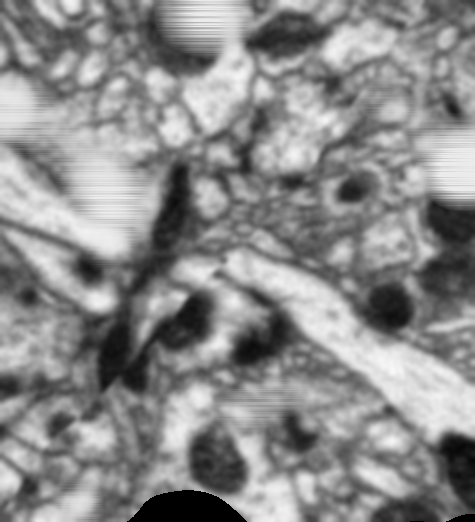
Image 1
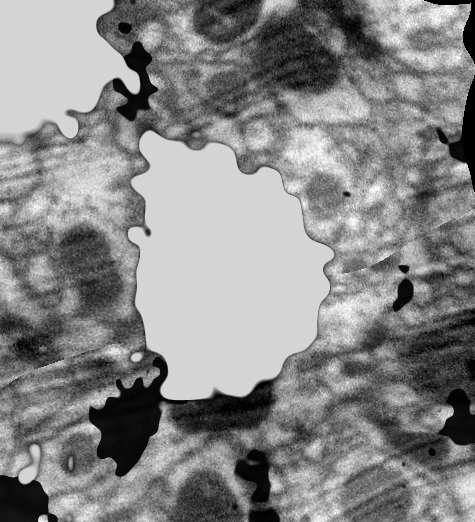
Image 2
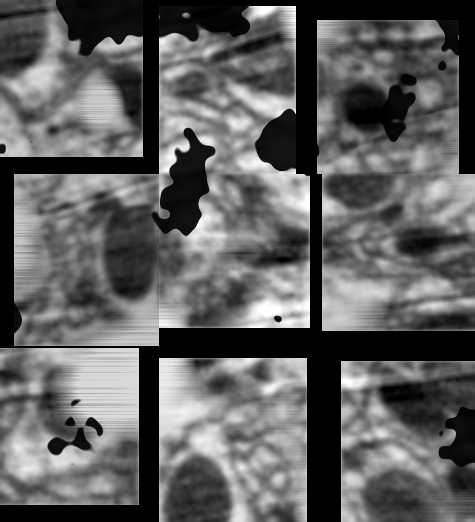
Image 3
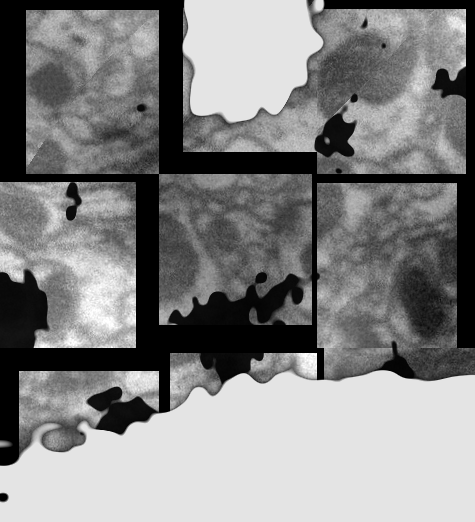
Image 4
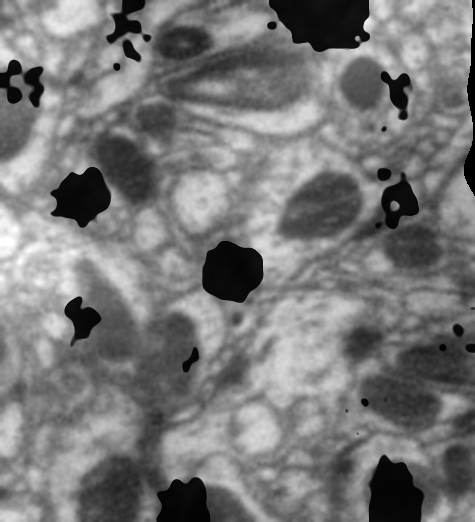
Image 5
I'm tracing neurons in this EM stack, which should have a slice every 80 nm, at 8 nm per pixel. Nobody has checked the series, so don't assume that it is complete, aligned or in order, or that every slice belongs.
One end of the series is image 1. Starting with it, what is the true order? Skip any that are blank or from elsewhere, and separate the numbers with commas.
1, 2, 3, 5, 4

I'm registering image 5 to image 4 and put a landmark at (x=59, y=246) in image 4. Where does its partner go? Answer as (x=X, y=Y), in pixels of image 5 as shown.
(x=455, y=430)

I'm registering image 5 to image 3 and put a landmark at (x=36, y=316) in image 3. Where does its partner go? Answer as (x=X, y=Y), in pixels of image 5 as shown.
(x=27, y=410)

